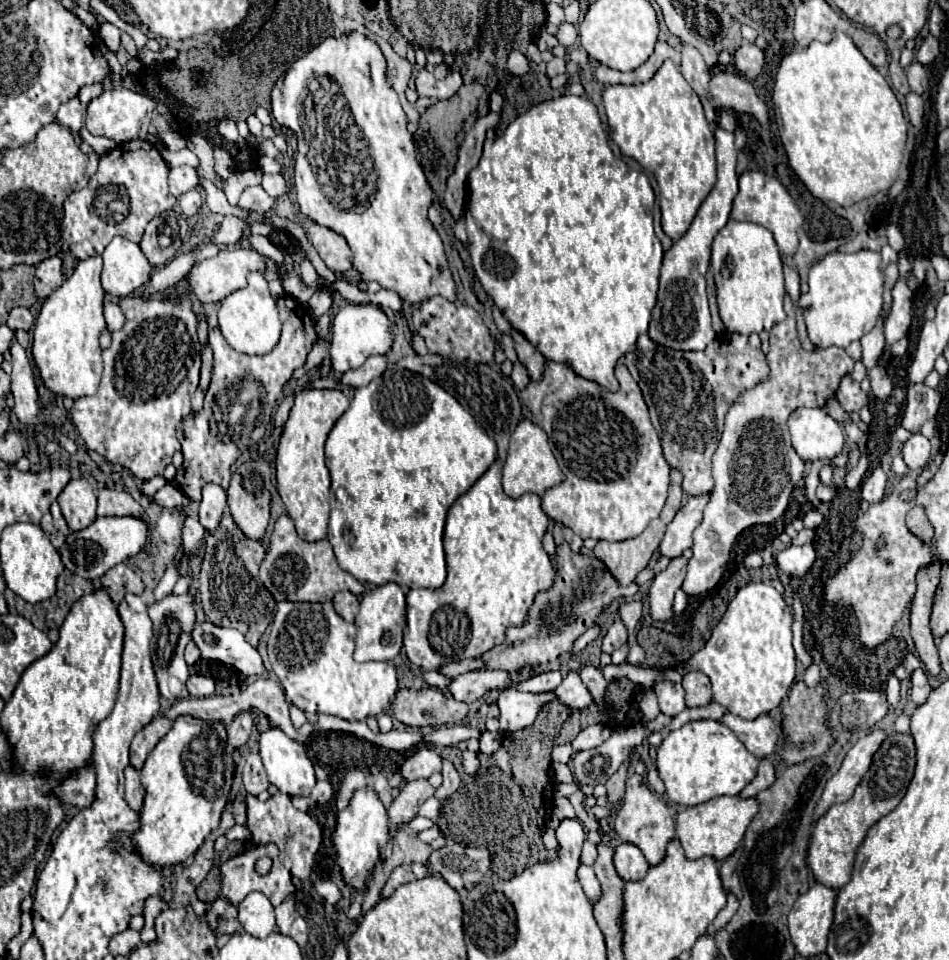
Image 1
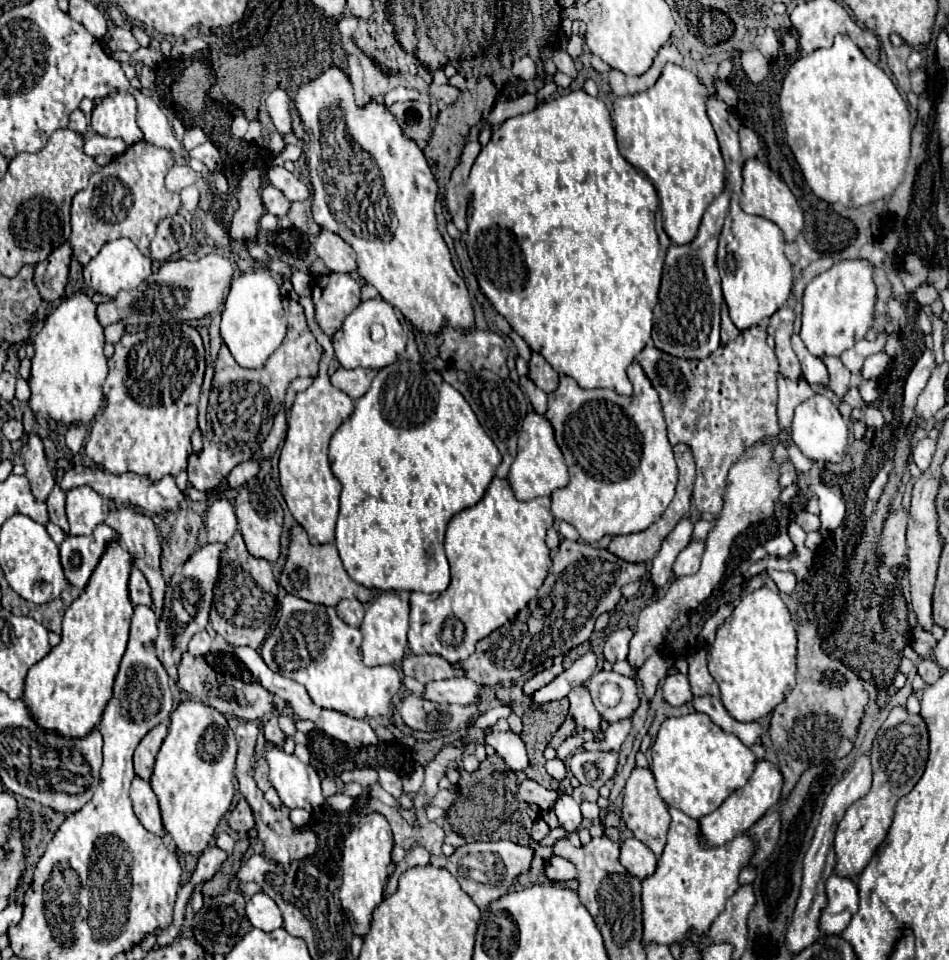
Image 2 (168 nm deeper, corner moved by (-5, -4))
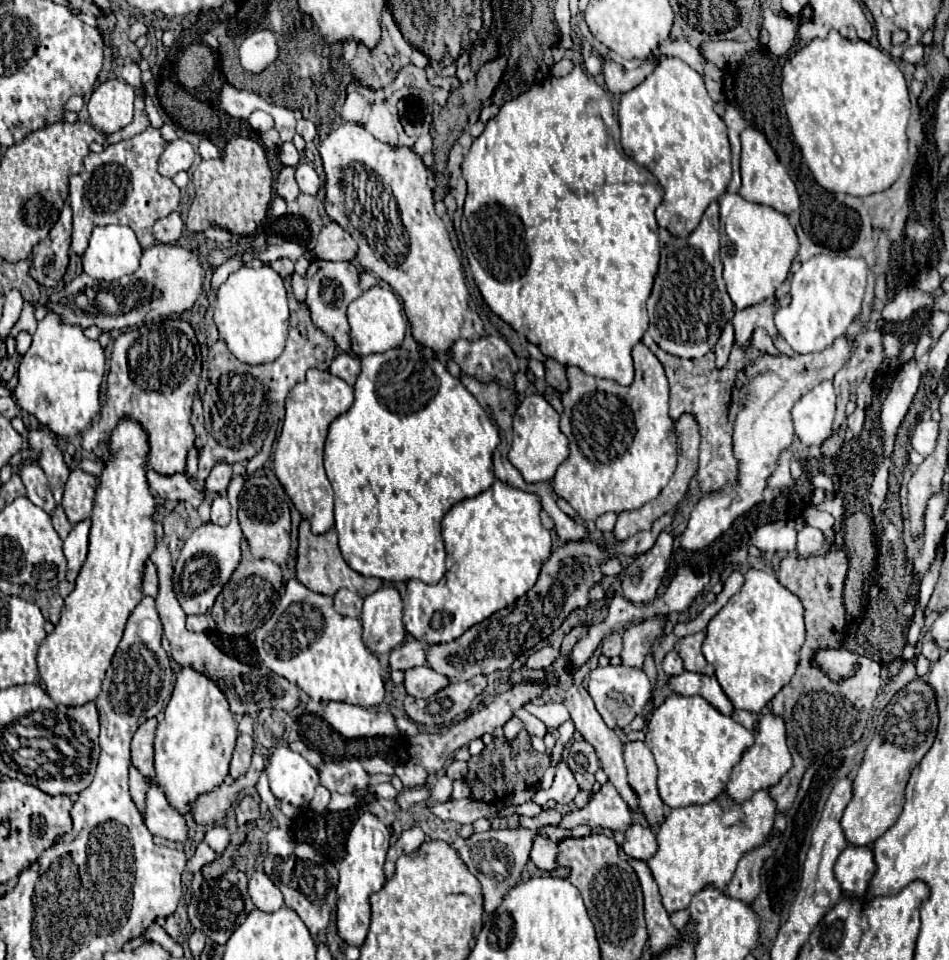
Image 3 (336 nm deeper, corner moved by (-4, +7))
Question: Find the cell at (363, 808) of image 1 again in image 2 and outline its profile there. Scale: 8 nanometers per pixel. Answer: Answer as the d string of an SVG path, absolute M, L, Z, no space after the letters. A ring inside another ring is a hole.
M370 812L360 818L360 822L350 830L344 840L342 852L342 888L340 888L340 902L342 908L352 924L352 930L364 936L370 930L372 910L384 898L384 886L388 880L388 866L390 866L390 852L392 852L392 830L388 820L378 814Z

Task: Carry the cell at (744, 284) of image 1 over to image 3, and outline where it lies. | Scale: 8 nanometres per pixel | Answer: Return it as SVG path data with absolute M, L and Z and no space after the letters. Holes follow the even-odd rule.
M725 193L719 199L719 207L723 279L735 307L745 309L775 295L775 289L787 279L791 263L797 257L799 239L789 219L773 207L749 203L737 193Z

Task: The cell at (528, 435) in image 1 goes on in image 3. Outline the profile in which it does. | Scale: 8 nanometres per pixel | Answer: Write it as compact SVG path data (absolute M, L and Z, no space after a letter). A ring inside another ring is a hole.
M539 393L527 395L513 417L513 443L509 451L509 461L519 469L527 483L535 481L551 481L557 467L567 459L569 447L567 437L559 429L559 413L547 403L547 399Z

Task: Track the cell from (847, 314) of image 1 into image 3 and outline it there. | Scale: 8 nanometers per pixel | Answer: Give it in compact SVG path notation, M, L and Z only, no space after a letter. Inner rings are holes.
M799 212L791 214L789 221L798 236L799 251L789 275L791 303L777 309L775 327L795 353L813 353L829 347L839 335L843 335L855 315L861 311L869 267L863 259L821 255L828 249L815 243L803 231Z

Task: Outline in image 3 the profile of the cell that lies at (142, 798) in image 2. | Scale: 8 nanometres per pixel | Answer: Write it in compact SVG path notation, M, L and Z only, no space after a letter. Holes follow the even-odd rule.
M151 781L149 785L151 787L147 793L147 829L163 839L185 843L189 831L187 819L179 815L175 807L171 807L165 793L157 785L153 785Z

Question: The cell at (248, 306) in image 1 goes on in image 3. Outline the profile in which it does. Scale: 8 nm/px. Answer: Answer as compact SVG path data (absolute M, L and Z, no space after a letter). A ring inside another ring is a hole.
M269 265L259 269L241 267L231 273L217 291L215 325L219 337L241 363L263 365L275 361L283 353L289 329L289 307L283 279Z

